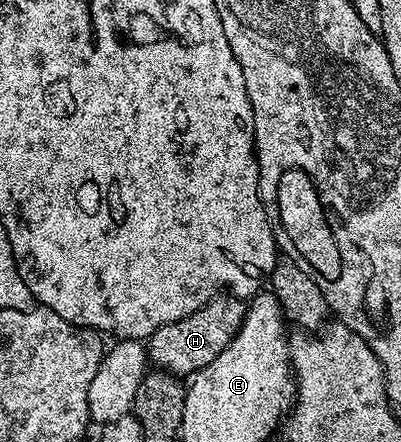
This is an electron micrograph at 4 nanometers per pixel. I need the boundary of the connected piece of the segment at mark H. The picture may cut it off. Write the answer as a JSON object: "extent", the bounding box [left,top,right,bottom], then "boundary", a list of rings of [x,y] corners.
{"extent":[146,293,245,375],"boundary":[[[227,293],[217,295],[205,307],[190,313],[190,317],[182,317],[182,321],[162,325],[162,329],[155,331],[146,341],[147,362],[169,375],[195,375],[206,365],[210,365],[210,361],[214,361],[214,357],[218,357],[218,353],[222,353],[226,345],[230,345],[230,341],[234,341],[244,320],[245,310],[245,300]]]}

